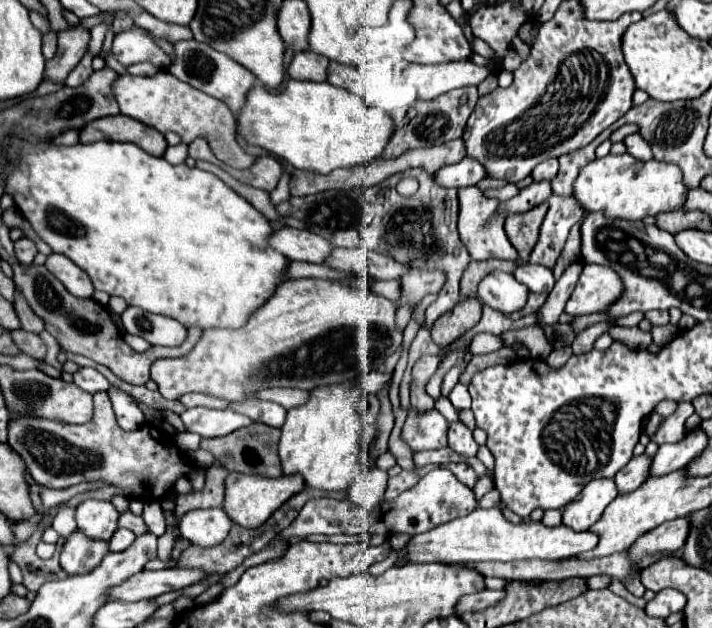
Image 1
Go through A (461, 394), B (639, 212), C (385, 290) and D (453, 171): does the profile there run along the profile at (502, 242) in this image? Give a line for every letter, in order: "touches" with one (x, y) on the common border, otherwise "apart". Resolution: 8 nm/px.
A: apart
B: apart
C: apart
D: touches (467, 186)

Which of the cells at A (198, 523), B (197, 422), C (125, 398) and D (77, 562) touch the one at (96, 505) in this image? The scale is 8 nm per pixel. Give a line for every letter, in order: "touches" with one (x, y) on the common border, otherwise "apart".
A: apart
B: apart
C: apart
D: touches (90, 536)

